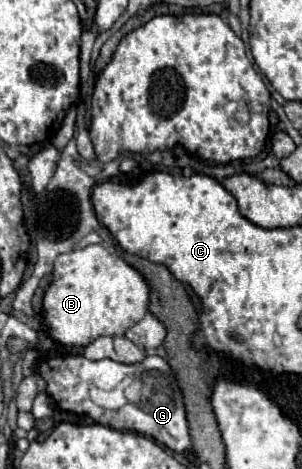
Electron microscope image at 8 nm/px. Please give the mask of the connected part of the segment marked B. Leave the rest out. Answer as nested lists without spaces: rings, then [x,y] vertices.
[[[88,245],[56,257],[54,277],[44,293],[44,323],[54,341],[86,347],[94,337],[124,335],[148,313],[148,295],[150,289],[144,277],[122,257],[102,245]]]

